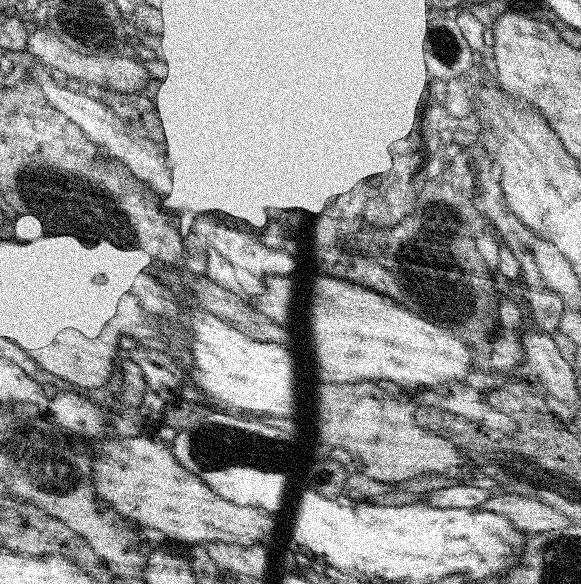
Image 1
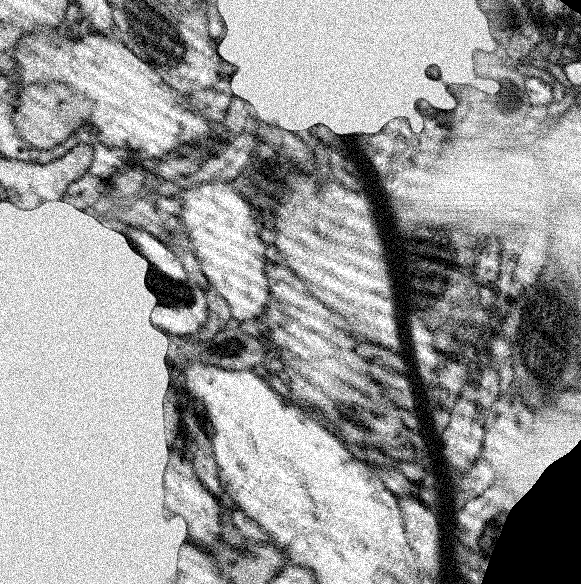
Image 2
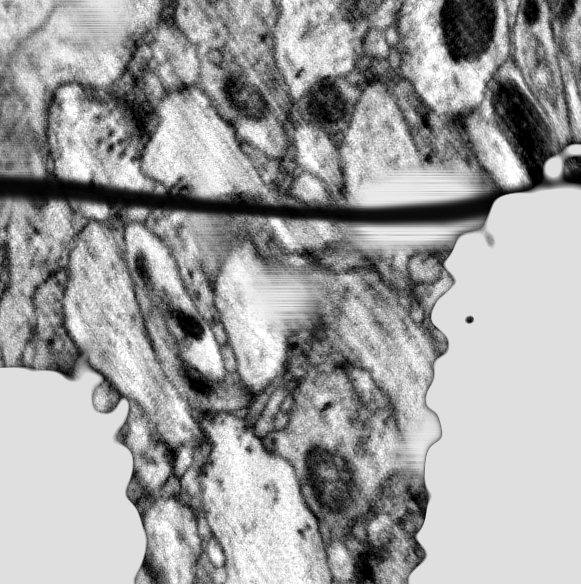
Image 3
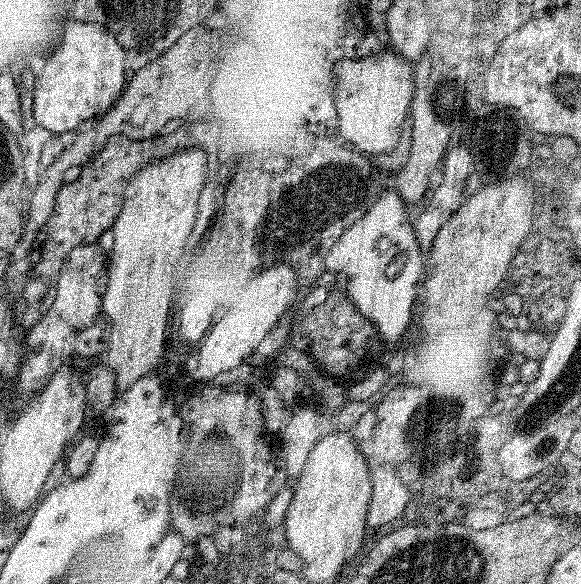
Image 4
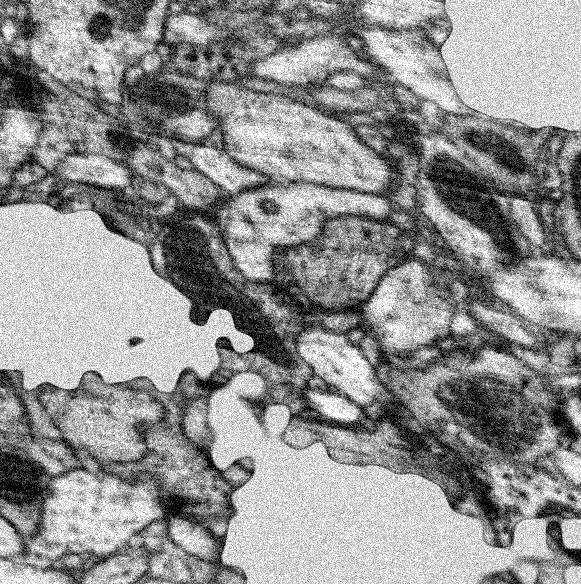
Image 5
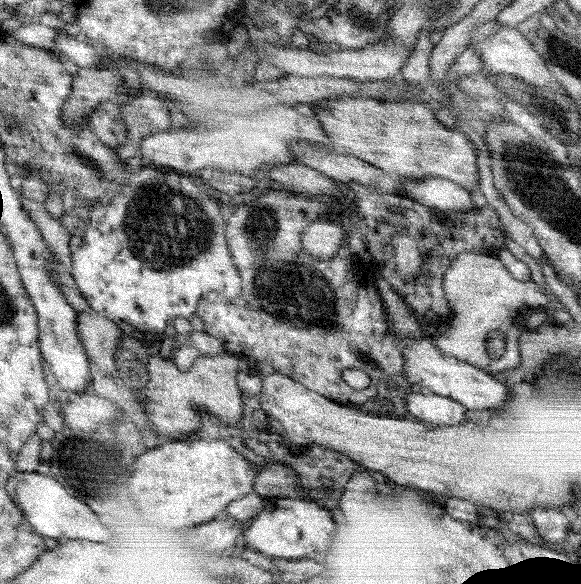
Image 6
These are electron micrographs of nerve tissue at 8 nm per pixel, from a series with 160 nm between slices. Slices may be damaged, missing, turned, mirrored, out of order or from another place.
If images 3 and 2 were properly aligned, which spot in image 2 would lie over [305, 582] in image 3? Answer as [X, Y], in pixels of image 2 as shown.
[392, 534]

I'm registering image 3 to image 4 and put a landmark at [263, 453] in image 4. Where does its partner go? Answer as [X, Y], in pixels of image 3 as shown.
[366, 442]

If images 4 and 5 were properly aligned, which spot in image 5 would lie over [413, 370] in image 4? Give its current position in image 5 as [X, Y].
[388, 188]

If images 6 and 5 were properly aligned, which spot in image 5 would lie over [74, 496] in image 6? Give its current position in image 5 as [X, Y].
[6, 517]

